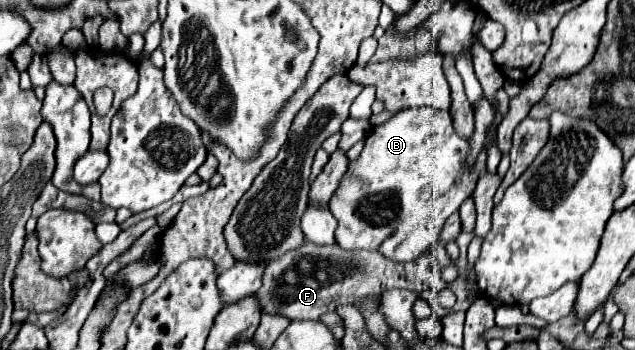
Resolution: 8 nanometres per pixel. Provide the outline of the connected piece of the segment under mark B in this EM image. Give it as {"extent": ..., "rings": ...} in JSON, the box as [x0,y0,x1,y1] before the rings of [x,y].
{"extent":[329,107,469,251],"rings":[[[411,107],[395,113],[389,121],[375,125],[371,135],[365,141],[365,149],[361,151],[359,159],[349,165],[337,193],[333,195],[329,209],[339,221],[339,227],[335,231],[337,243],[343,249],[357,251],[377,249],[385,237],[389,237],[403,217],[411,215],[413,209],[423,209],[423,203],[428,198],[438,198],[459,179],[463,173],[465,161],[467,161],[469,143],[463,141],[451,123],[451,113],[447,109],[435,109],[435,107]]]}

